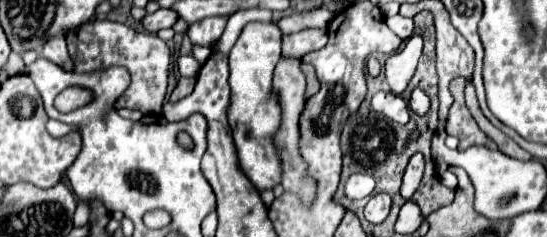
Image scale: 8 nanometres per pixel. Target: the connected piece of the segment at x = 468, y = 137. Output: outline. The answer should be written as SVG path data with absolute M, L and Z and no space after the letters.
M455 78L449 86L455 102L449 110L449 118L447 118L447 134L451 136L457 136L459 138L459 152L467 150L469 146L473 144L479 144L479 146L487 146L491 150L497 148L497 144L487 138L485 132L479 130L477 122L473 120L469 108L465 106L465 98L463 98L463 90L465 90L465 80L463 78Z

